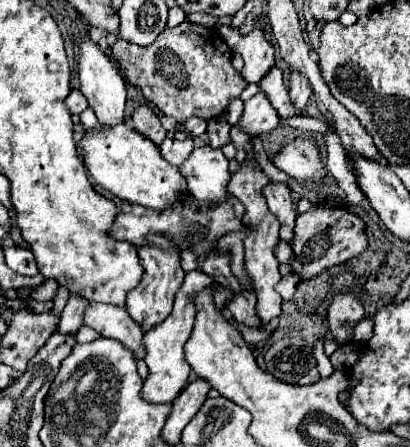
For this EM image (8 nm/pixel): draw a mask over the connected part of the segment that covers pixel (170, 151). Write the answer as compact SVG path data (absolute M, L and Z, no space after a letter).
M166 137L166 139L162 141L162 145L160 145L160 151L162 151L162 155L166 157L168 163L180 167L182 161L186 161L186 157L190 157L190 153L194 151L194 141L192 141L190 137L184 139L184 141Z

